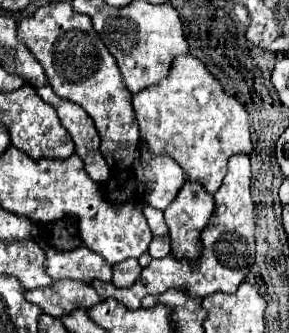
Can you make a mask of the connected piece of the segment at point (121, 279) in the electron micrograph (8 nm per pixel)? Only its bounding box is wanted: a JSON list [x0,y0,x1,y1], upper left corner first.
[113,259,141,289]

